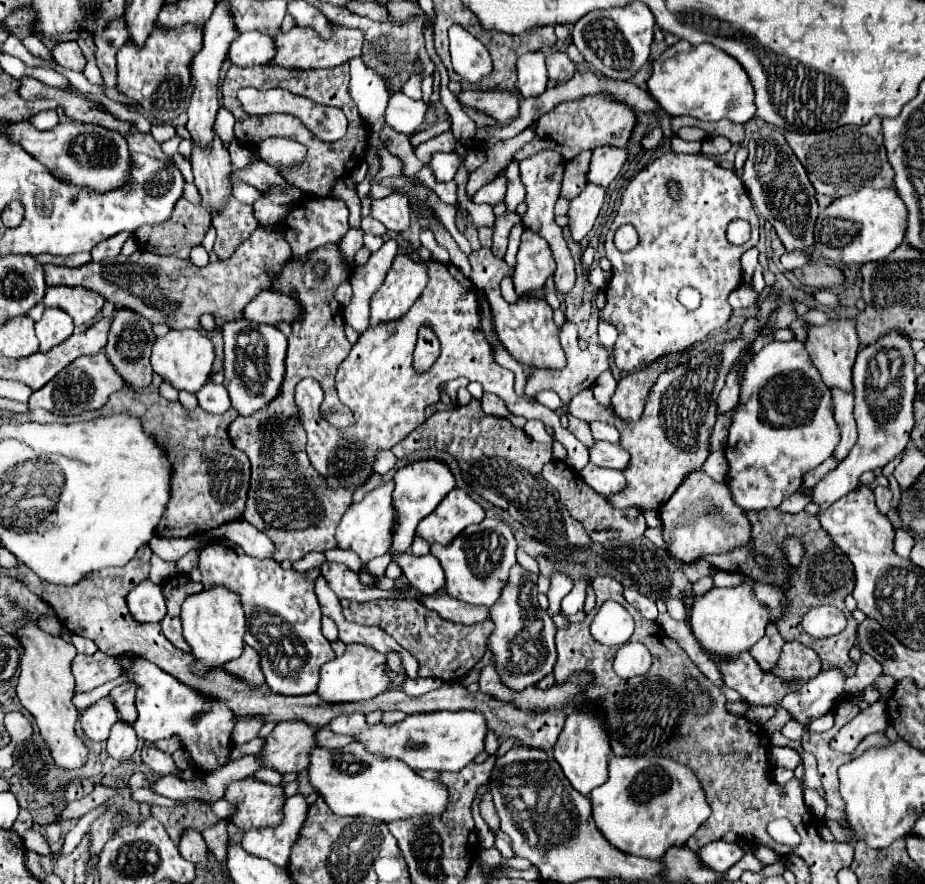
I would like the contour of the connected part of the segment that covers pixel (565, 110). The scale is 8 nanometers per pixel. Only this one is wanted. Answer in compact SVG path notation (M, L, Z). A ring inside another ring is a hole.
M593 95L593 97L583 97L579 101L561 103L551 113L543 115L535 123L535 139L539 143L531 143L529 147L525 145L521 151L517 151L513 155L513 159L519 163L519 161L535 155L537 151L551 149L551 151L559 153L565 161L571 161L581 151L593 151L595 147L603 147L603 145L625 147L635 123L637 123L637 119L635 119L633 109L629 109L623 103L611 101L603 95Z

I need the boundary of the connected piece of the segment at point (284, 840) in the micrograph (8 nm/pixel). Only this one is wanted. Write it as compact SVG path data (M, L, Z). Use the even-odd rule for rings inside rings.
M293 795L285 801L285 819L277 827L251 828L243 833L241 845L248 853L269 859L279 867L289 865L291 847L299 841L301 827L307 817L303 795Z

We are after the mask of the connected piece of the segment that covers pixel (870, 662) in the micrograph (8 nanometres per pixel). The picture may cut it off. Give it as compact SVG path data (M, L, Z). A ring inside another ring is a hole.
M864 653L857 663L855 675L845 680L845 692L847 694L862 692L867 686L871 685L881 673L881 664L869 654Z

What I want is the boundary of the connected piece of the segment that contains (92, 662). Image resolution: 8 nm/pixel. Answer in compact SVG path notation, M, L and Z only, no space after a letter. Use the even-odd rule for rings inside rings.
M97 651L91 657L75 655L75 659L71 661L71 671L77 681L75 693L91 691L91 689L95 689L107 681L113 681L121 675L121 667L119 667L117 659L103 655L101 651Z

